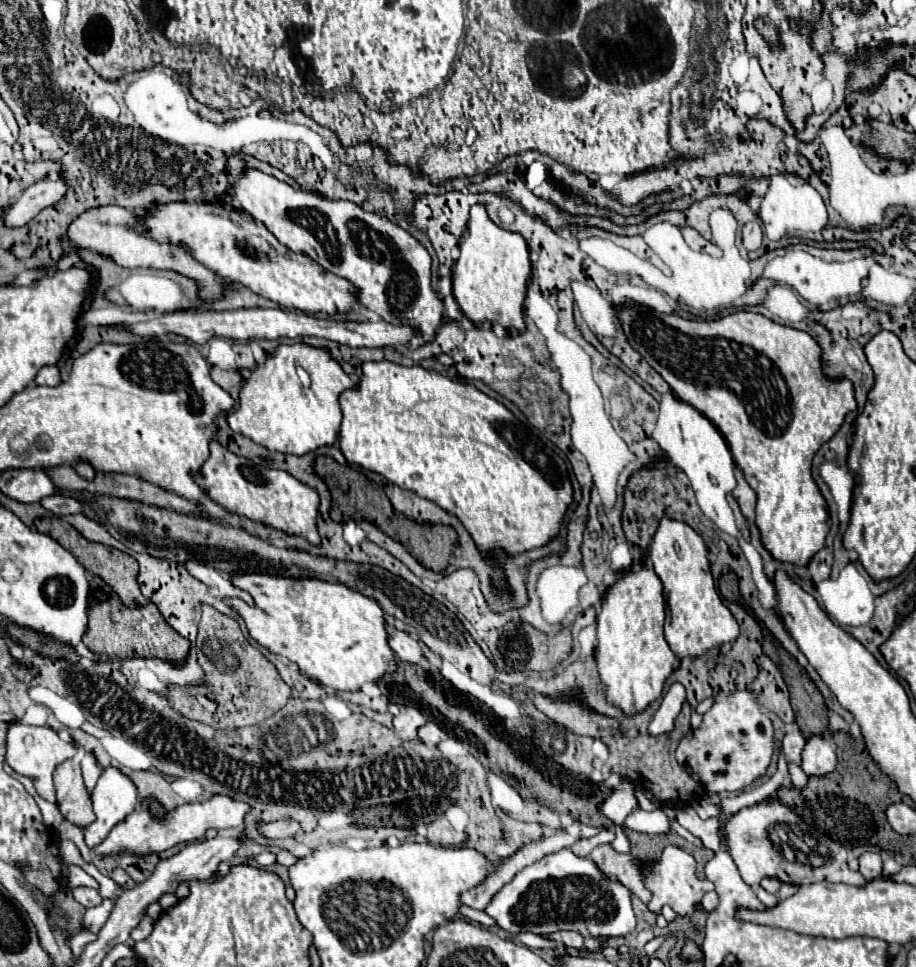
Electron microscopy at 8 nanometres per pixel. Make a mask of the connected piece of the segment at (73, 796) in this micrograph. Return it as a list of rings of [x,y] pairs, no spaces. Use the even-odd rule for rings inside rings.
[[[71,759],[65,761],[55,771],[55,789],[57,789],[57,807],[67,821],[77,827],[87,827],[93,823],[95,815],[91,809],[91,797],[83,785],[81,769]]]

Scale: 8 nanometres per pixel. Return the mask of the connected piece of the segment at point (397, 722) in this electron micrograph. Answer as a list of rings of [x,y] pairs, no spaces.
[[[399,707],[399,713],[393,717],[393,729],[401,739],[419,739],[417,727],[425,725],[425,717],[417,707]]]

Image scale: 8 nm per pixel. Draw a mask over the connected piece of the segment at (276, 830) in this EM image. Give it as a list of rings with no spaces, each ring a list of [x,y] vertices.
[[[281,819],[281,821],[275,821],[275,823],[261,823],[261,831],[265,837],[269,839],[283,839],[283,837],[293,837],[297,831],[301,829],[301,825],[297,821],[291,821],[291,819]]]

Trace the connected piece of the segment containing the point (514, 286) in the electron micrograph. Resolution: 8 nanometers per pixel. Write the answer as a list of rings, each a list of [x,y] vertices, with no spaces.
[[[477,203],[471,207],[467,231],[459,245],[461,255],[453,269],[453,295],[461,313],[471,321],[501,323],[505,329],[525,329],[523,299],[531,273],[527,243],[521,233],[503,229],[489,219],[487,207]]]

